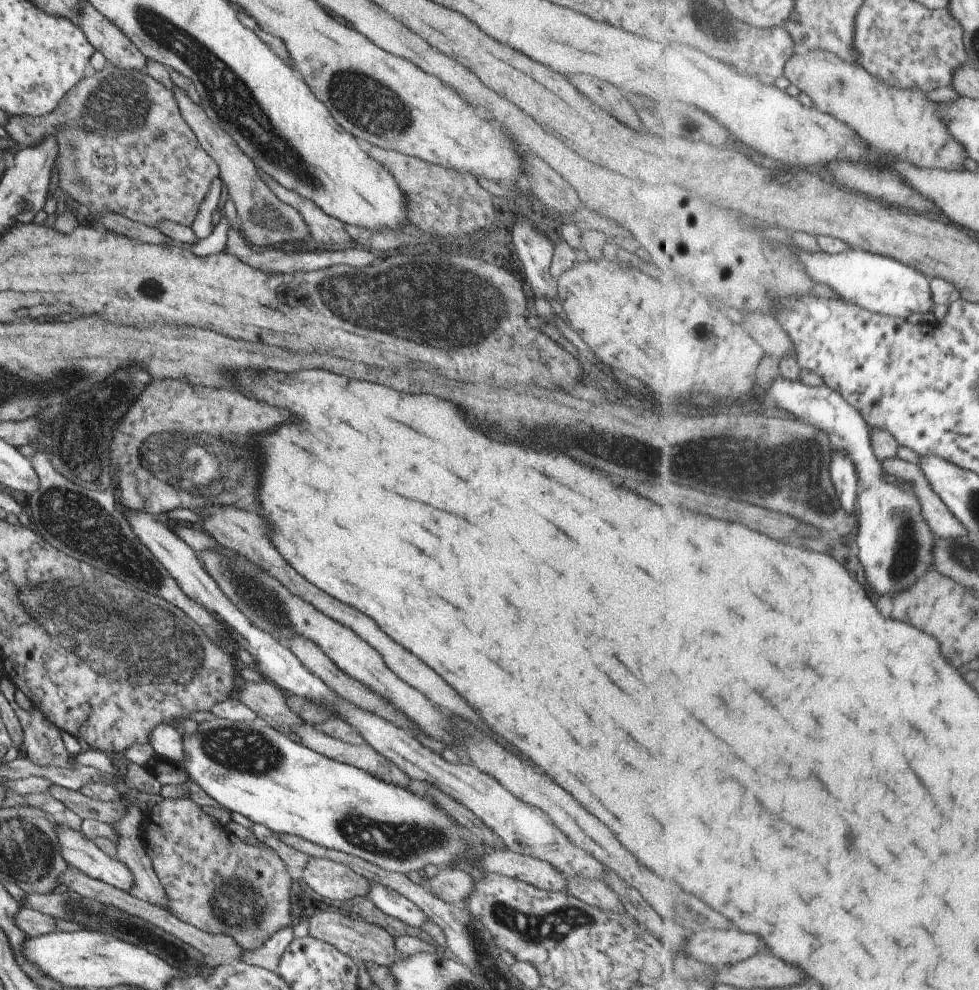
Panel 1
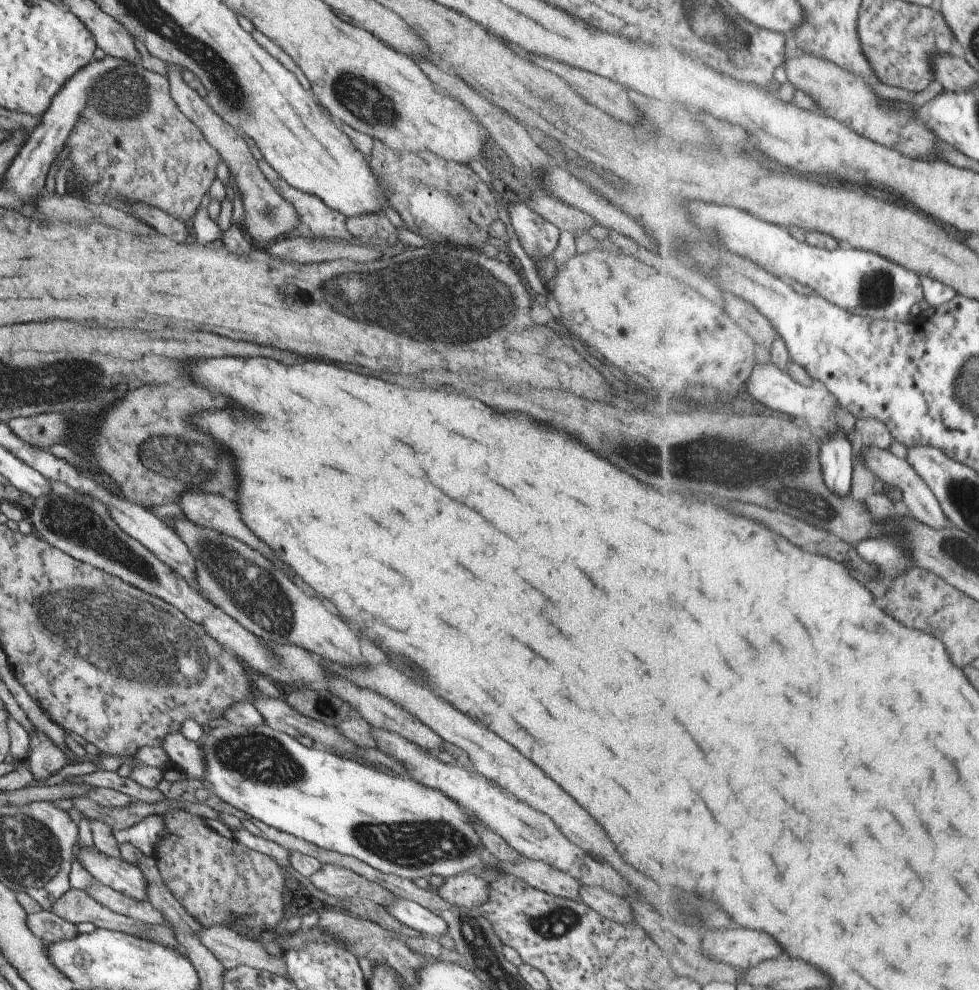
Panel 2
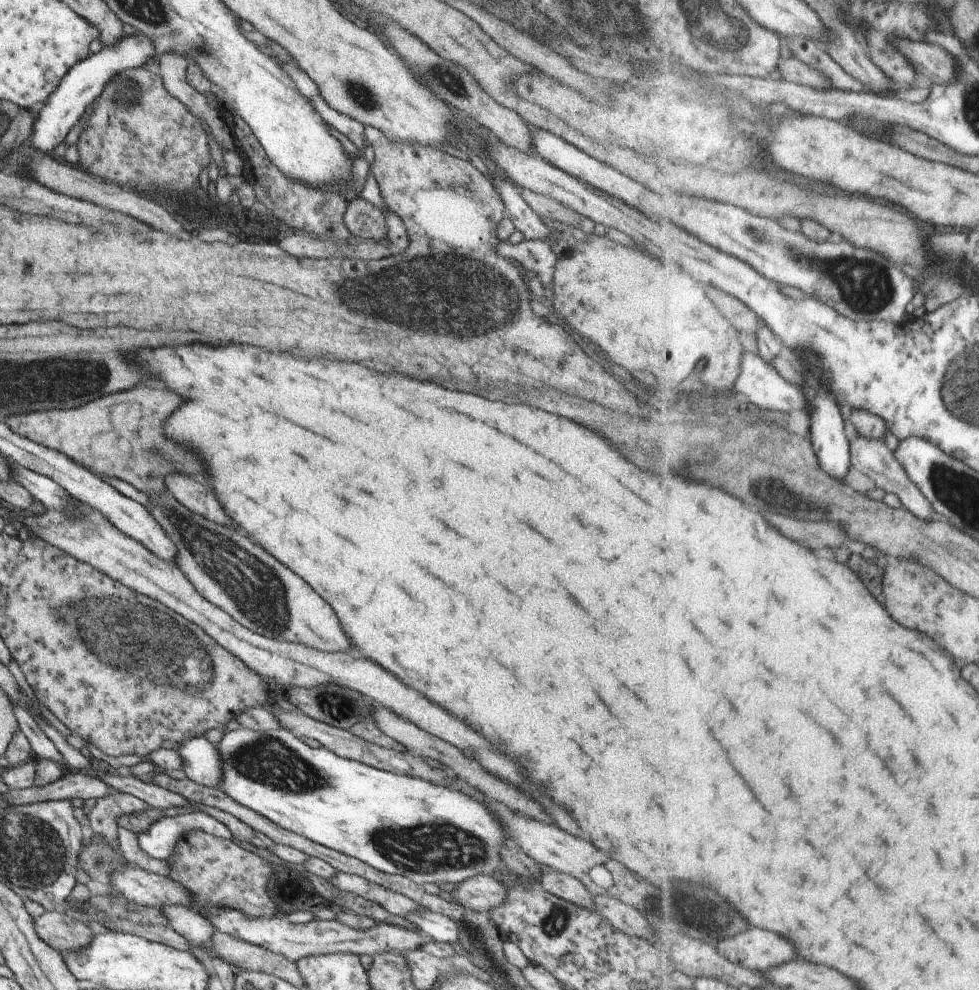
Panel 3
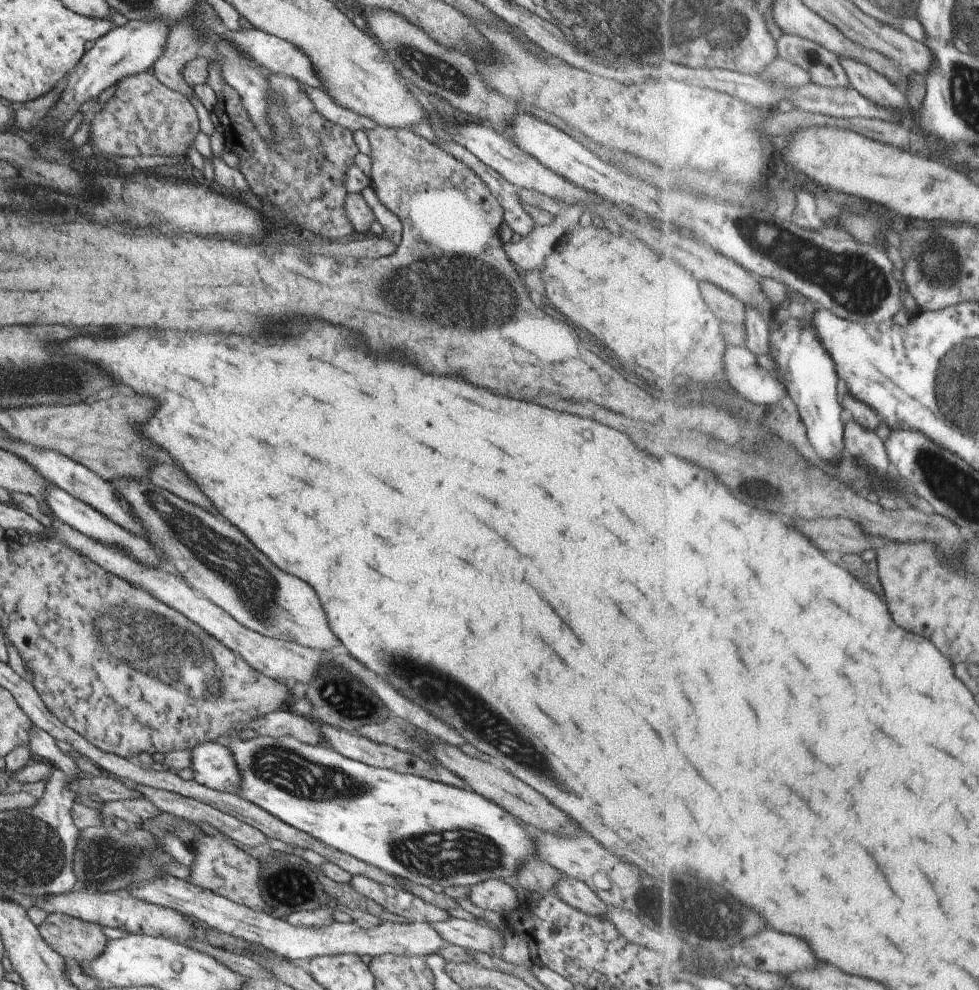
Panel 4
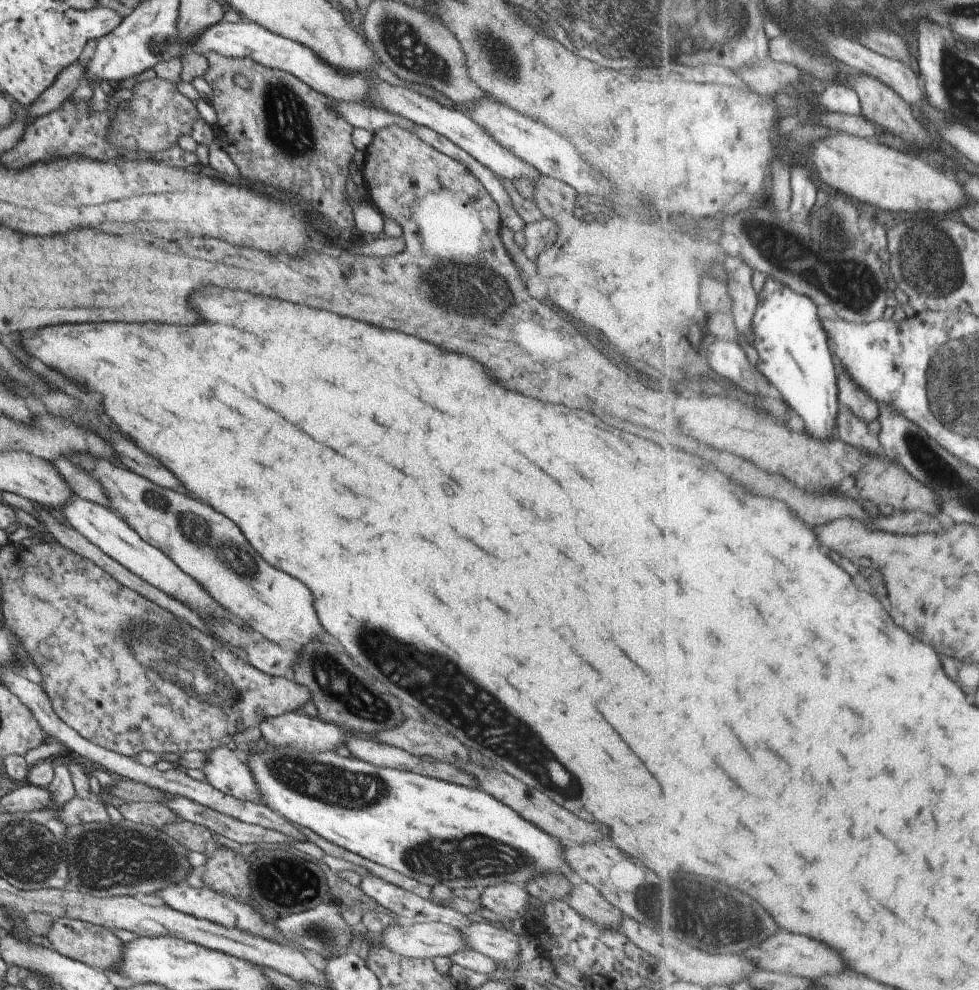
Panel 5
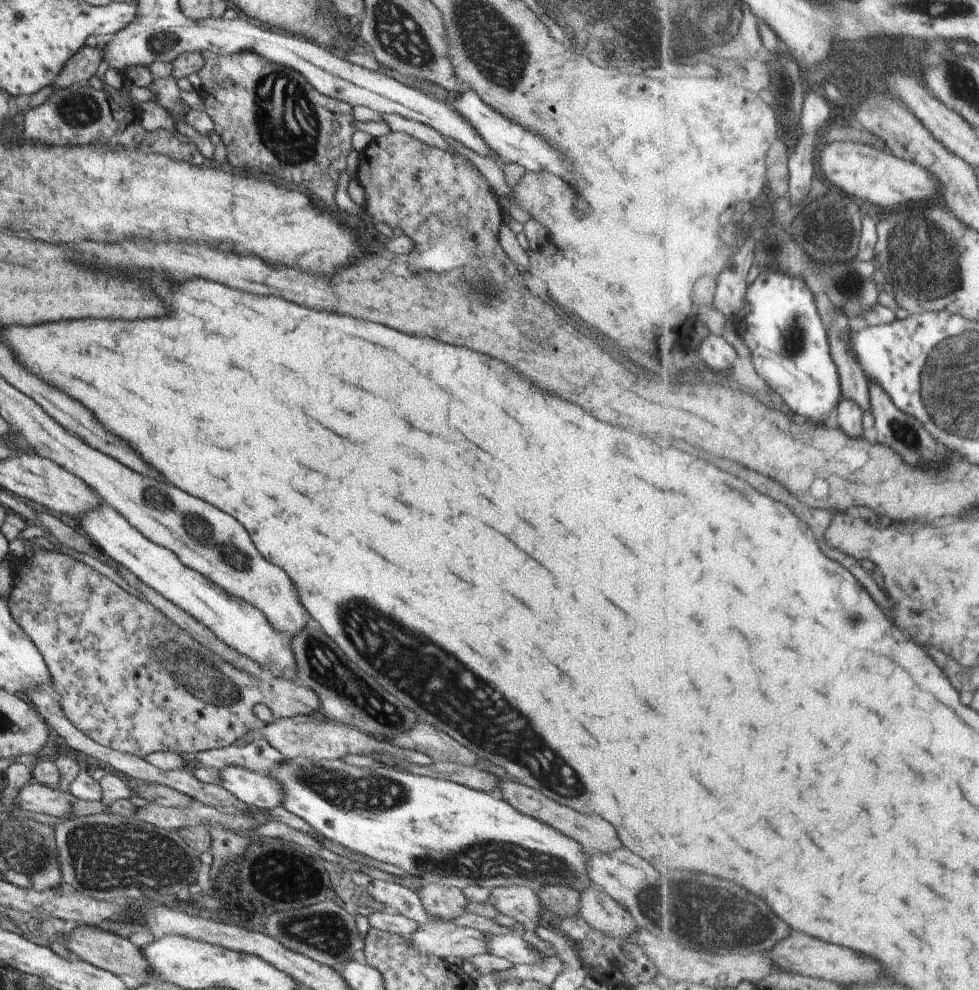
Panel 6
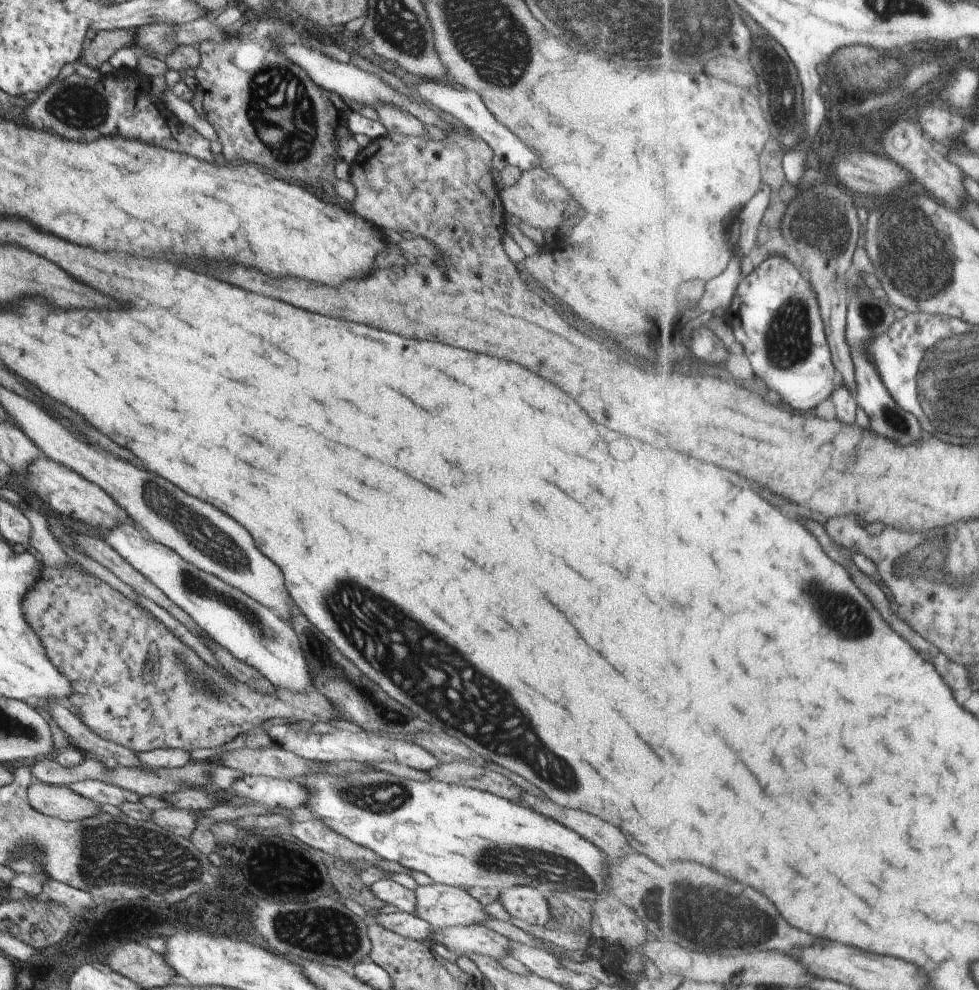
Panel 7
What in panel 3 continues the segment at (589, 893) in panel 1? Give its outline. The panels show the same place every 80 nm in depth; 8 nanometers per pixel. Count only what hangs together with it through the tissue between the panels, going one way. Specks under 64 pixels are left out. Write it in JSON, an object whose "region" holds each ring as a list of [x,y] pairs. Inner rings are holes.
{"region":[[[596,895],[593,898],[594,910],[606,918],[614,929],[628,937],[640,937],[644,933],[648,917],[642,906],[633,908],[605,895]]]}

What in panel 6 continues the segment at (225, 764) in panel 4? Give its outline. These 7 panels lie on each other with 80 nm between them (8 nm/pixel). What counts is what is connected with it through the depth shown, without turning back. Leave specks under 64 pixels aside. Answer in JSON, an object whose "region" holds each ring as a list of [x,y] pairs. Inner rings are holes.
{"region":[[[241,767],[219,769],[221,786],[243,804],[255,809],[271,809],[282,804],[283,789],[279,782],[267,775],[249,772]]]}

